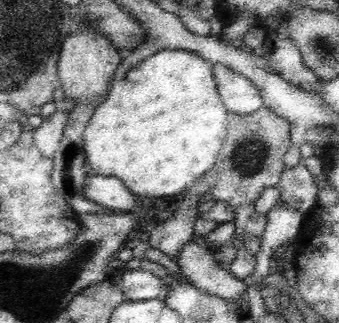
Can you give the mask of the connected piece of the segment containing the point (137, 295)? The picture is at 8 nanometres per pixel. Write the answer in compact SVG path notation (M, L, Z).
M129 270L124 273L120 284L124 301L156 299L162 290L163 280L148 270Z

